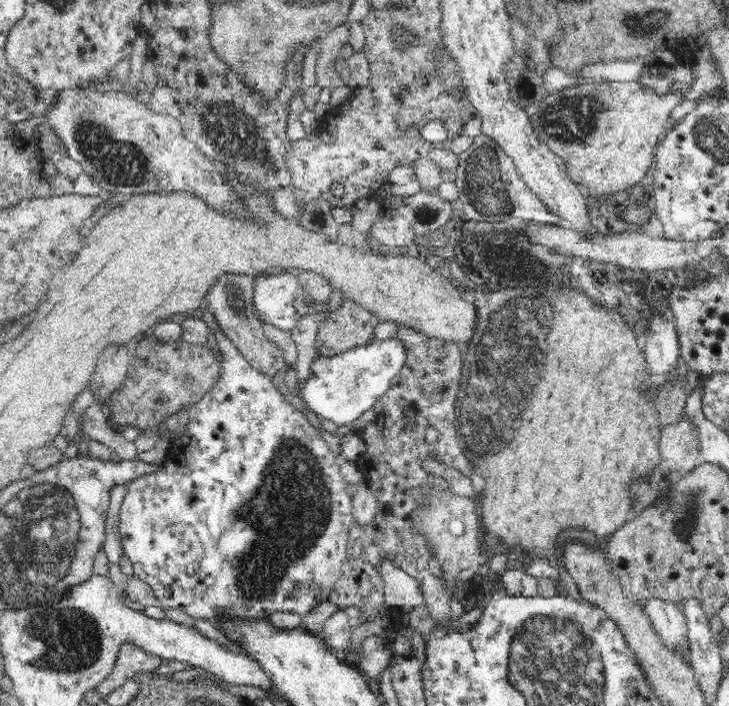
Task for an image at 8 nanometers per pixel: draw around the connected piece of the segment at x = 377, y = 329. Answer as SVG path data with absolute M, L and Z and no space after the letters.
M346 300L342 307L332 311L328 322L319 328L315 346L320 354L331 357L346 352L352 346L370 344L374 340L394 337L396 332L398 332L398 324L394 324L392 321L382 321L376 314Z

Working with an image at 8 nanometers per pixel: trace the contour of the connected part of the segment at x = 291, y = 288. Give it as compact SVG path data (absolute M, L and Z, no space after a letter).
M274 271L255 276L254 307L262 322L280 330L296 326L294 294L298 288L297 274L292 271Z

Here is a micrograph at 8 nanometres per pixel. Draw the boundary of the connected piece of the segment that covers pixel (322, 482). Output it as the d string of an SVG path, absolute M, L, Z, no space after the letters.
M205 304L201 309L201 320L214 336L218 354L221 357L219 376L214 386L197 403L188 408L187 430L172 440L167 454L168 460L159 472L154 476L137 478L134 482L126 484L119 510L119 531L123 542L123 553L131 560L135 574L145 583L150 584L155 596L163 605L179 608L197 620L214 624L238 623L241 625L242 623L267 622L276 612L292 612L304 618L310 612L314 612L314 608L329 601L331 590L342 576L342 564L350 558L346 550L348 550L349 528L354 518L352 501L345 491L347 483L340 474L341 463L317 430L307 421L306 416L290 405L271 379L256 370L244 358L233 340L223 333L213 310Z

